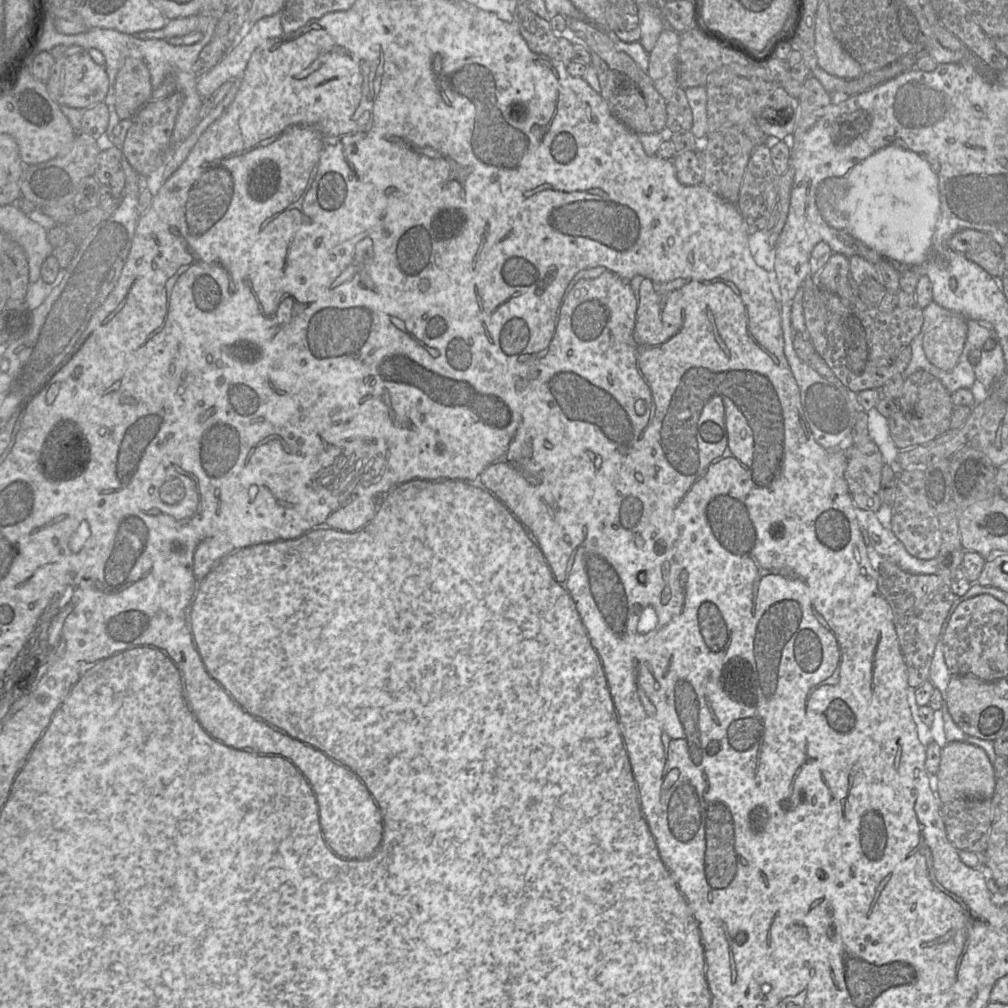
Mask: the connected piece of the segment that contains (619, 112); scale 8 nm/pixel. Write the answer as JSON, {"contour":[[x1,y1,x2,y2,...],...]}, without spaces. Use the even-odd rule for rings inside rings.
{"contour":[[569,19,572,39,583,42,591,54,591,65,595,68,599,83,600,95,610,113,627,128,636,134,666,131,666,102,655,89,646,71,625,52,616,48,613,36,589,21]]}

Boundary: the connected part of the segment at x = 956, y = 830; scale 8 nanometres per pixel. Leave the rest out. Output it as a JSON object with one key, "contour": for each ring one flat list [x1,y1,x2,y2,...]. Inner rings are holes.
{"contour":[[991,800,941,803,941,814,947,837,956,849,984,854,992,825]]}

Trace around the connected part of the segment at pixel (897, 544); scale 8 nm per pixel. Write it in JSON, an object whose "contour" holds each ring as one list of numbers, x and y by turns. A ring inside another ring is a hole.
{"contour":[[868,511,866,525,871,545,882,558,894,562,911,574,937,574,937,559,922,560,909,554,892,530,882,526,876,512]]}

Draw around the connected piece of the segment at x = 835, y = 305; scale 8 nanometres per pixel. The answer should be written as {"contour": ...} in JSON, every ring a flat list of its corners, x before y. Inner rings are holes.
{"contour":[[815,276,806,279,803,287,803,313,811,342,816,352,847,388,856,393,866,389,880,389,890,378,904,371,911,359,910,345,903,346,889,366,873,365,873,313,859,311,836,293,823,288]]}

